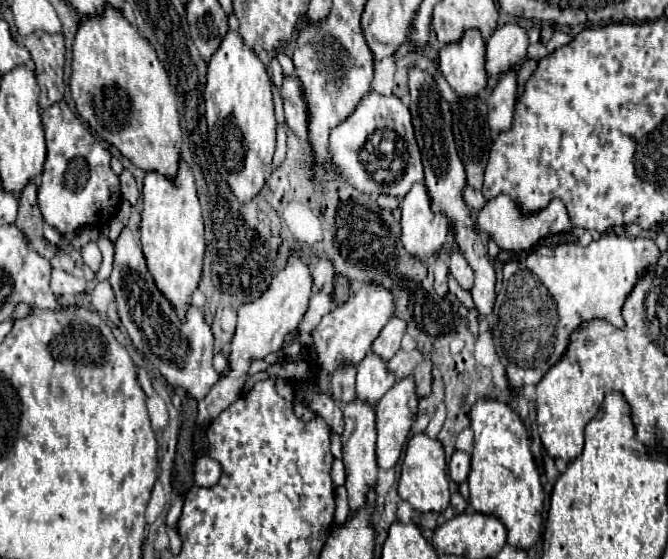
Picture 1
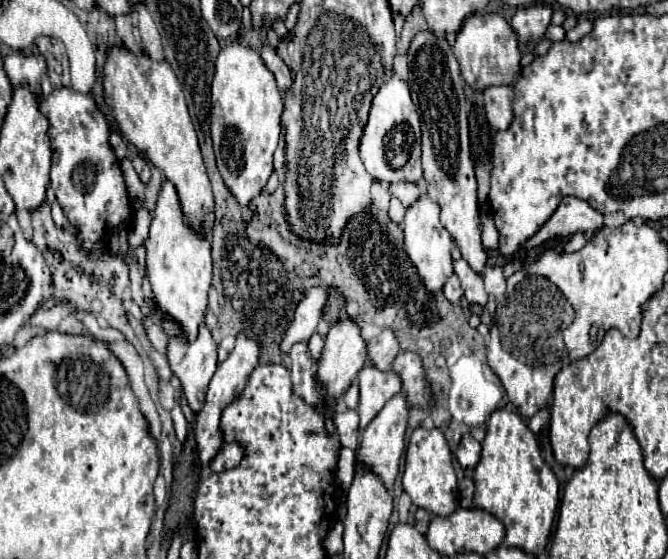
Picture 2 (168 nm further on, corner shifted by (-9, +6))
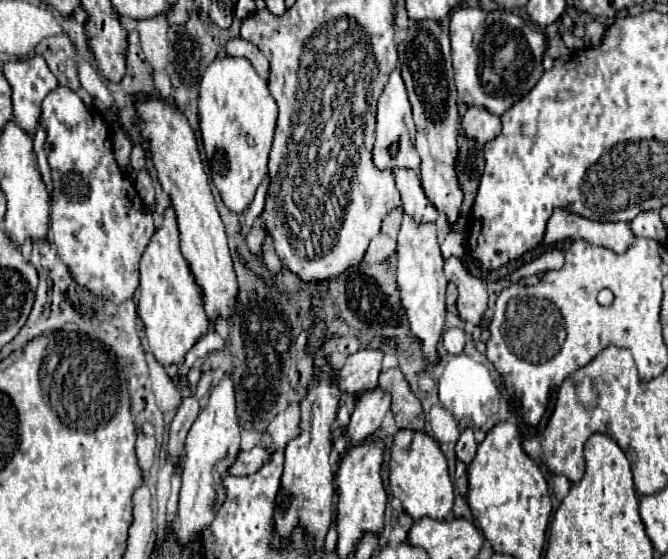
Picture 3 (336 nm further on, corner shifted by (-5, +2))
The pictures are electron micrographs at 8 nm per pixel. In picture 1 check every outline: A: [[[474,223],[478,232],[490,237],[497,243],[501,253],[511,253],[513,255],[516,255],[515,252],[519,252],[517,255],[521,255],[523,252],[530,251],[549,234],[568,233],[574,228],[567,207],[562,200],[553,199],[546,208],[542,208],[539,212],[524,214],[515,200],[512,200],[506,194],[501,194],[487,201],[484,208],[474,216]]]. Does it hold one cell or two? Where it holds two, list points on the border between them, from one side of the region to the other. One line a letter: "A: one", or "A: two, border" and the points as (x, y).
A: one

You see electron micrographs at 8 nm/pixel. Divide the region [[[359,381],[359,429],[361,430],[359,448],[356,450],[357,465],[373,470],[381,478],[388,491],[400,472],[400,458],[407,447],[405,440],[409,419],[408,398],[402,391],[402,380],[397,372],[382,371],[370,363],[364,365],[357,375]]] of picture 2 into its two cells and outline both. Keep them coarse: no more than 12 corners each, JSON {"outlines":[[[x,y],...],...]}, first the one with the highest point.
{"outlines":[[[370,363],[357,375],[361,432],[402,392],[397,372]],[[390,398],[360,435],[357,465],[388,491],[407,447],[408,398]]]}

